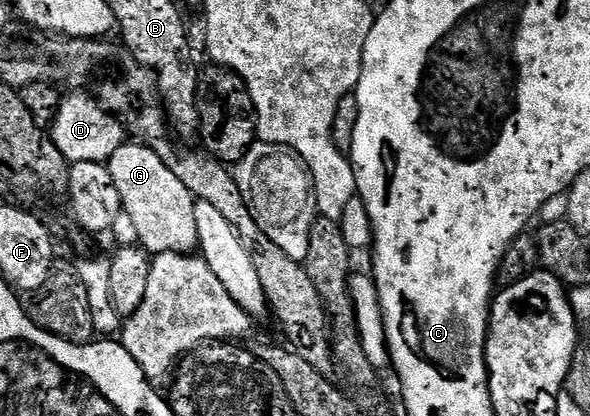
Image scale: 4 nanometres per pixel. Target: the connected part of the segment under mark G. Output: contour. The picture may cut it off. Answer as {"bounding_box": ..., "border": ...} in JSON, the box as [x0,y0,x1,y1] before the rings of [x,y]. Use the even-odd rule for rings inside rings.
{"bounding_box":[106,144,199,255],"border":[[[125,144],[114,152],[106,165],[114,180],[114,188],[118,188],[118,196],[122,210],[130,214],[138,232],[138,243],[149,255],[157,254],[192,254],[199,247],[198,228],[194,222],[194,208],[197,199],[166,168],[149,146],[143,144]]]}

